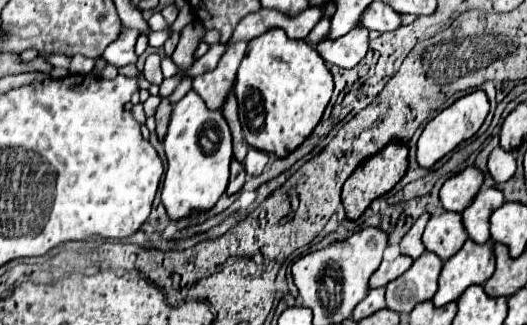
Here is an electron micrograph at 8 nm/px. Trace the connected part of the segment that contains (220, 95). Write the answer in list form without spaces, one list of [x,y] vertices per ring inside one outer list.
[[[245,41],[233,43],[213,71],[207,71],[193,79],[193,89],[203,97],[209,109],[221,109],[229,89],[235,83],[235,73],[245,55],[245,47]]]

